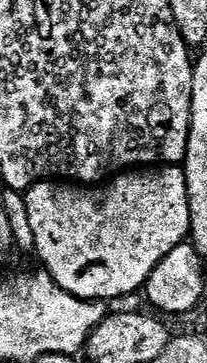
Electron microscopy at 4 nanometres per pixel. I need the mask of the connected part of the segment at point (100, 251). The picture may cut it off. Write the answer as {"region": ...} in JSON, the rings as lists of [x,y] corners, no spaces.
{"region":[[[164,165],[151,167],[146,171],[124,171],[112,176],[106,183],[98,187],[84,187],[78,183],[56,183],[55,181],[42,181],[26,194],[29,224],[33,229],[35,240],[34,252],[43,260],[42,268],[51,274],[52,279],[65,291],[69,291],[75,297],[83,301],[102,301],[111,303],[114,297],[127,297],[144,288],[152,271],[175,247],[188,240],[191,231],[191,212],[189,211],[189,191],[187,190],[187,175],[177,165]]]}

